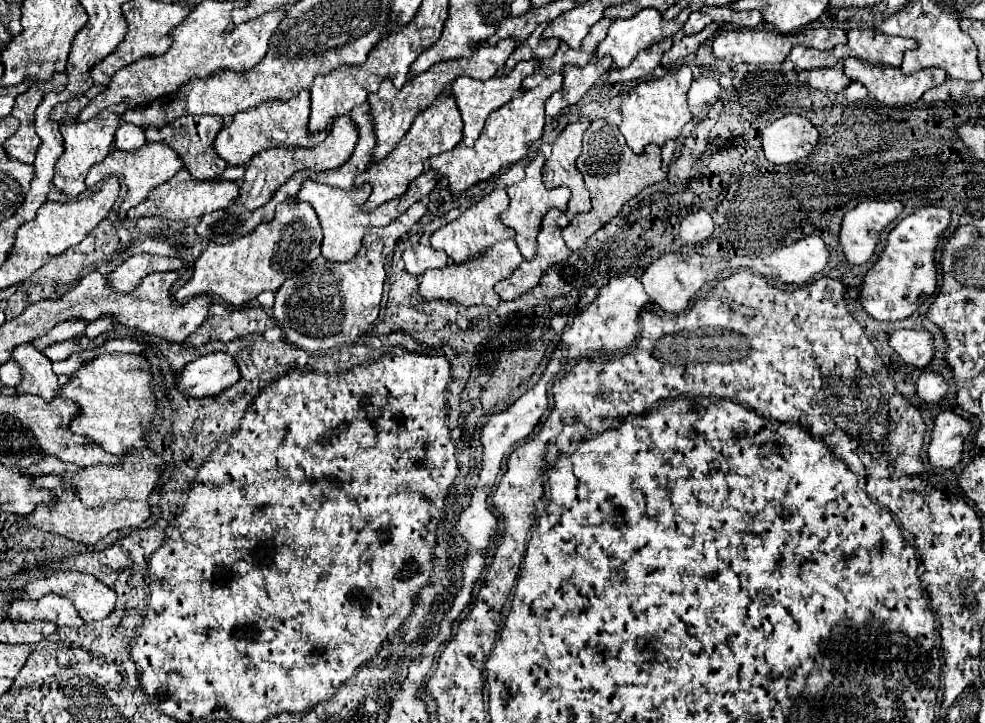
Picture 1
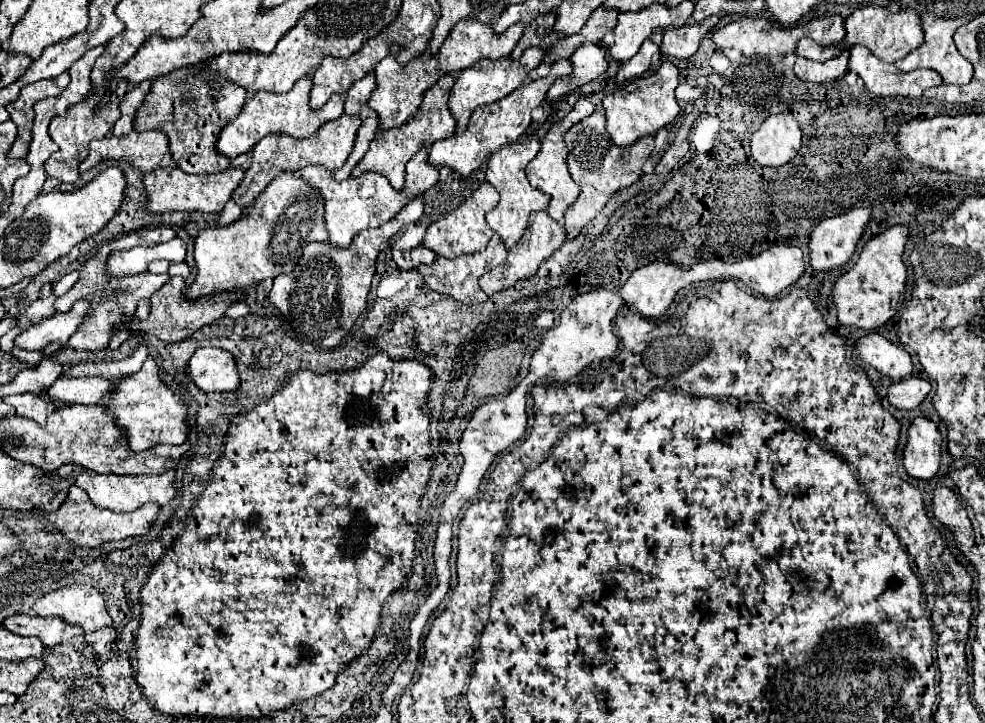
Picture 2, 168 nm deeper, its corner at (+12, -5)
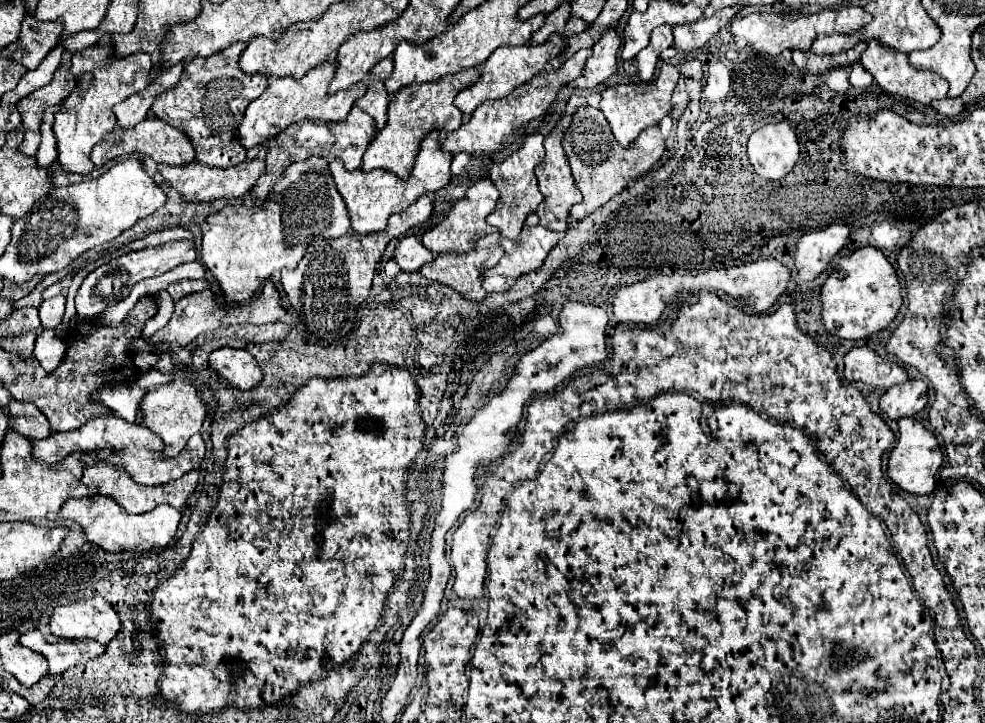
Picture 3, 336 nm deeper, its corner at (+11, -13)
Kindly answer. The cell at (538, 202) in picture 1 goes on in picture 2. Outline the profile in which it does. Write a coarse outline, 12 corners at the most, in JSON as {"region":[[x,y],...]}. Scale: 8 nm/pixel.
{"region":[[540,139],[492,153],[486,181],[500,203],[486,221],[506,249],[516,245],[532,211],[550,197],[528,183],[526,165]]}

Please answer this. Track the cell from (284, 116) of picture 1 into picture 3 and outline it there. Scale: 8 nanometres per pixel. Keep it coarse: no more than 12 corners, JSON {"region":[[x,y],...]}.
{"region":[[333,61],[273,79],[235,133],[251,149],[291,123],[343,121],[367,85],[329,95]]}

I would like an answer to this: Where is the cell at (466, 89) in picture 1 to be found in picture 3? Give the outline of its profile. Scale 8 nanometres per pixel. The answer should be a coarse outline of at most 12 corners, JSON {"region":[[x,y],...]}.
{"region":[[551,35],[537,47],[501,47],[479,79],[455,97],[465,117],[507,97],[563,51]]}

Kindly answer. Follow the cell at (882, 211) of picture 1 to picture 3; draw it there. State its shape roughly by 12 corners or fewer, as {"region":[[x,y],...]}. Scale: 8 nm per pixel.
{"region":[[849,225],[797,243],[795,281],[813,281],[847,245]]}

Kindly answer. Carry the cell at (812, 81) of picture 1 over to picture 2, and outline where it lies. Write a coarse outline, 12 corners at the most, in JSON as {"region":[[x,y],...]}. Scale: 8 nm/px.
{"region":[[850,49],[824,63],[796,55],[800,79],[826,83],[848,71]]}

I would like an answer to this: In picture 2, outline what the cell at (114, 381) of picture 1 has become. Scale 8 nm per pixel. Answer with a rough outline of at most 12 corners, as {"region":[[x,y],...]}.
{"region":[[154,357],[104,403],[132,451],[182,445],[188,407]]}

